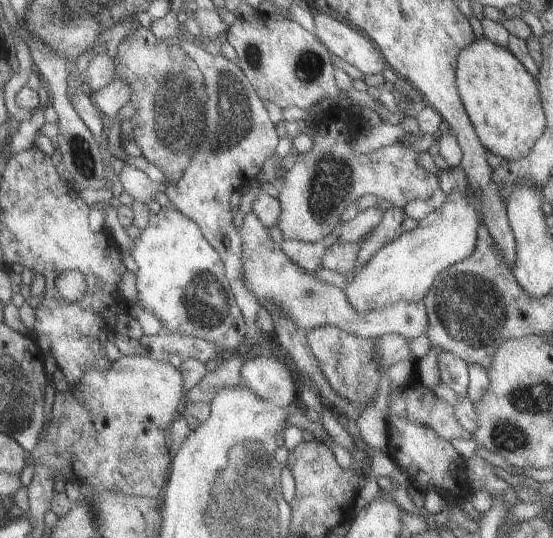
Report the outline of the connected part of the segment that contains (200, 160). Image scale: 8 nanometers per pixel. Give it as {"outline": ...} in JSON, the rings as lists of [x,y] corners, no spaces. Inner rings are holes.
{"outline":[[[178,35],[176,40],[179,40],[177,43],[181,49],[185,50],[202,70],[209,101],[205,105],[205,133],[198,143],[199,148],[194,160],[187,167],[182,180],[176,184],[167,184],[164,191],[171,206],[191,221],[195,221],[202,230],[203,237],[221,255],[227,278],[234,287],[236,301],[249,329],[245,338],[251,337],[255,345],[261,344],[265,341],[265,336],[255,324],[255,317],[259,317],[259,309],[263,309],[263,305],[243,281],[242,238],[237,227],[233,225],[235,213],[231,213],[231,197],[233,193],[257,179],[261,169],[275,153],[275,147],[279,143],[277,123],[271,121],[262,99],[237,61],[231,61],[221,54],[212,55],[207,49],[201,49],[199,45],[185,40],[183,35]]]}

